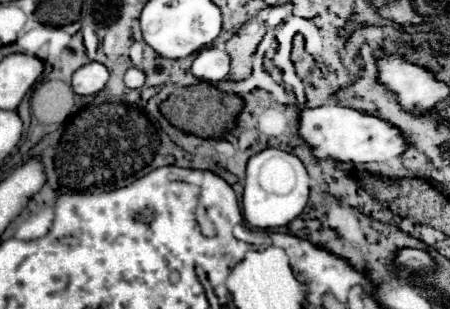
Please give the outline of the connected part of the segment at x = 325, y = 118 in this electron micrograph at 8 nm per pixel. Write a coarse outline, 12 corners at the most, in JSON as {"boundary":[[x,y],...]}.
{"boundary":[[340,104],[302,110],[316,158],[366,164],[408,150],[402,130]]}

